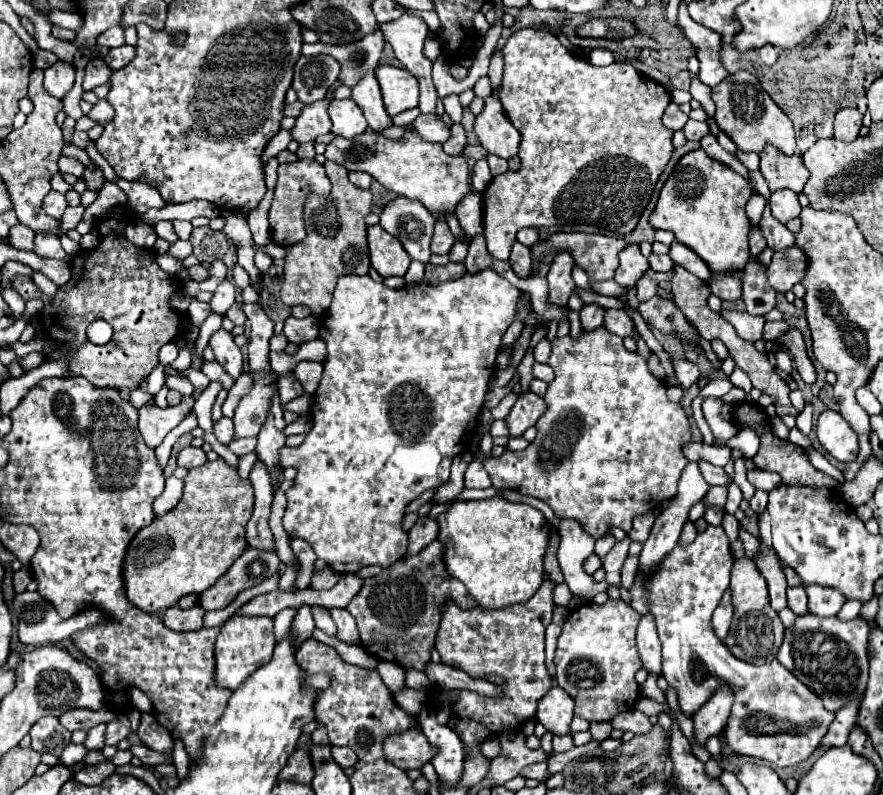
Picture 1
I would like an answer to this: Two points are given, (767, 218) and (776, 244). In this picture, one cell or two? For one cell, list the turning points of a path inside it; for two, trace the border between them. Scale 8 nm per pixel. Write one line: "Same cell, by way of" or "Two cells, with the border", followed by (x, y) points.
Same cell, by way of (777, 231)

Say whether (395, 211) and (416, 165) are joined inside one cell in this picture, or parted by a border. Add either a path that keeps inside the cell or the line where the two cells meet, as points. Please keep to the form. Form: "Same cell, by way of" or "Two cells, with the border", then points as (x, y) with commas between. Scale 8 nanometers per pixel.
Two cells, with the border (399, 195), (414, 200), (419, 200), (434, 215), (435, 221)

